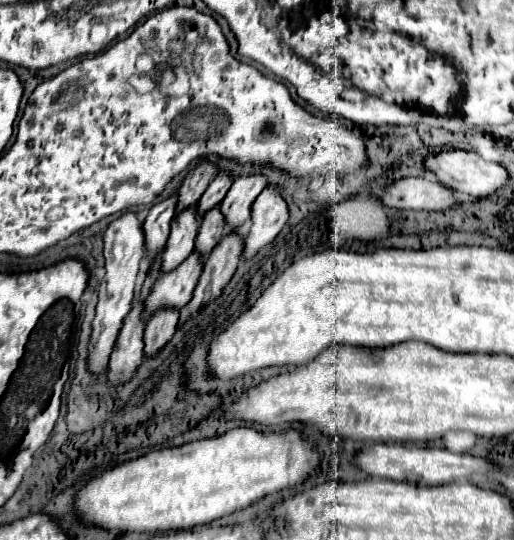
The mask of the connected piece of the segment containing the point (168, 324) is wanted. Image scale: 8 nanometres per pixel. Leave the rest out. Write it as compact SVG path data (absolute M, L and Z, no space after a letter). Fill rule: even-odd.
M172 307L158 309L150 315L146 323L146 331L144 331L144 343L146 343L144 353L146 355L154 355L160 347L164 347L172 339L176 325L178 325L178 317L180 317L180 311Z

